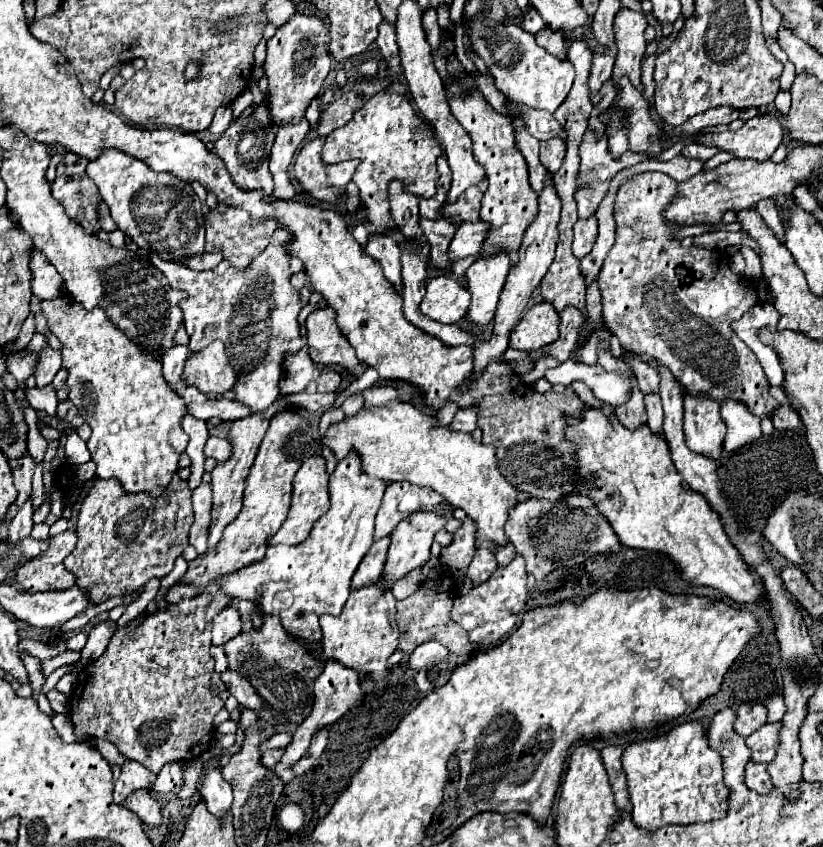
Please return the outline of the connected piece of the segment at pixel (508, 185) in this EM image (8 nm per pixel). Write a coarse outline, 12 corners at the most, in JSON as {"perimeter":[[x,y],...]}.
{"perimeter":[[481,92],[447,94],[473,140],[489,188],[481,254],[507,252],[515,266],[537,214],[511,120]]}

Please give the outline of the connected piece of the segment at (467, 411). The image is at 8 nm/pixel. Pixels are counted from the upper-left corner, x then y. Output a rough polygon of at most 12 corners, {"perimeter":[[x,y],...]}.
{"perimeter":[[477,406],[457,410],[451,430],[473,432],[477,428]]}

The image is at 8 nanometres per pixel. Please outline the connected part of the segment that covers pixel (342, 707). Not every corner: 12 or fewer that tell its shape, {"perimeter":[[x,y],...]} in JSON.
{"perimeter":[[327,660],[315,678],[313,710],[293,732],[275,772],[293,780],[289,764],[311,736],[359,700],[361,676]]}

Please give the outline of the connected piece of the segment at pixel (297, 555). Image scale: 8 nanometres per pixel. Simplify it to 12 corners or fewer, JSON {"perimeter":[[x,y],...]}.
{"perimeter":[[351,450],[331,508],[297,546],[169,604],[223,592],[259,602],[293,636],[321,640],[373,544],[385,482]]}

